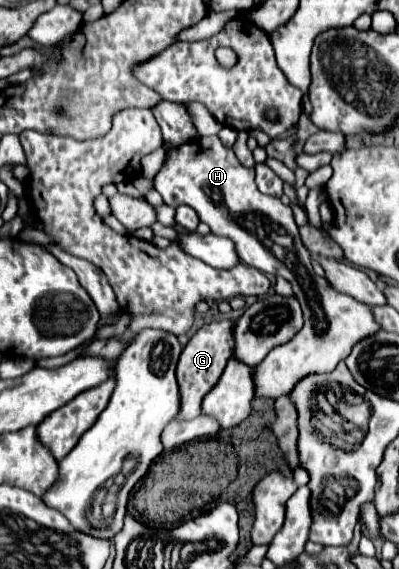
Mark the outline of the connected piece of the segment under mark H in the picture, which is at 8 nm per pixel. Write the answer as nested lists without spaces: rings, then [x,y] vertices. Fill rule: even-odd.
[[[216,135],[214,137],[200,137],[196,141],[190,141],[190,143],[176,147],[176,149],[170,149],[166,153],[166,157],[168,157],[168,161],[164,163],[164,167],[154,177],[154,187],[162,195],[164,203],[170,205],[170,207],[178,207],[178,205],[192,207],[198,213],[200,221],[210,225],[214,235],[228,237],[228,239],[234,241],[236,253],[238,253],[242,263],[252,265],[252,267],[256,267],[256,269],[260,269],[268,275],[274,275],[274,277],[280,275],[280,277],[288,279],[294,287],[294,295],[298,297],[298,301],[302,305],[304,327],[292,337],[292,341],[274,347],[268,353],[268,357],[260,365],[254,367],[254,383],[256,383],[256,395],[258,397],[278,399],[278,395],[290,393],[296,387],[296,383],[302,381],[306,375],[334,371],[334,367],[340,361],[344,361],[346,355],[350,355],[350,351],[352,351],[354,343],[358,343],[358,339],[366,339],[370,335],[376,335],[382,329],[378,325],[378,321],[374,319],[370,305],[360,303],[346,293],[334,291],[334,287],[330,287],[330,283],[326,283],[324,277],[318,277],[314,273],[312,263],[310,263],[310,253],[300,241],[298,225],[294,221],[292,209],[288,205],[284,205],[280,199],[260,193],[256,183],[254,183],[254,169],[246,169],[238,161],[234,151],[230,147],[224,147],[222,141]]]

